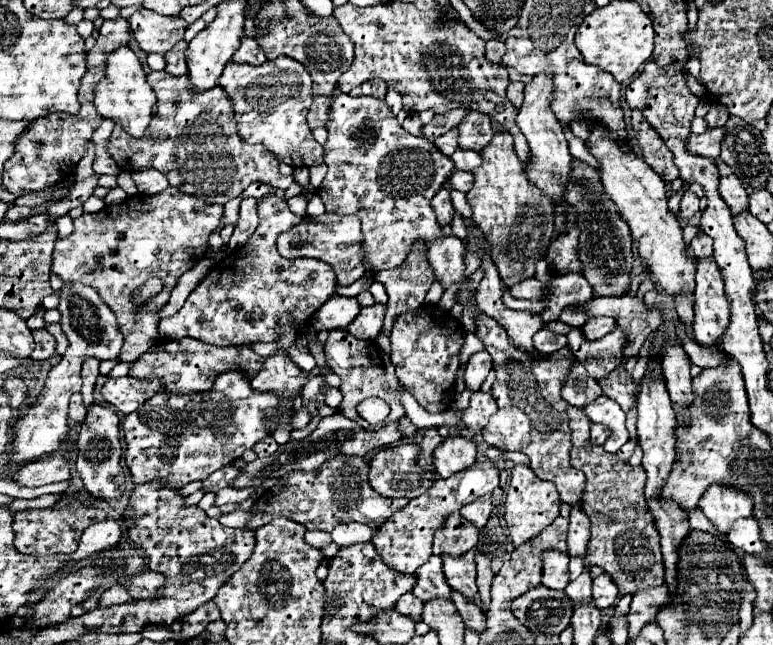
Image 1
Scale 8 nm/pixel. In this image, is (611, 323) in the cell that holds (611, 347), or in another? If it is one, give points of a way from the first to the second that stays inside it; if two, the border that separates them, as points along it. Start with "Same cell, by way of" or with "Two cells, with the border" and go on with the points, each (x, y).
Two cells, with the border (581, 328), (587, 340), (598, 340), (610, 334), (618, 327)

